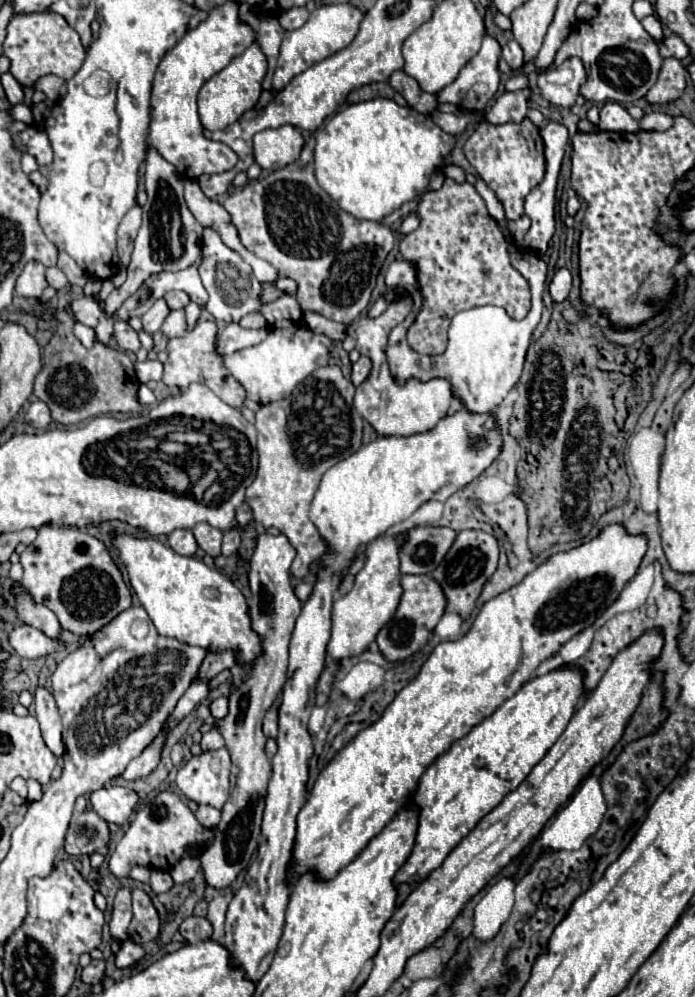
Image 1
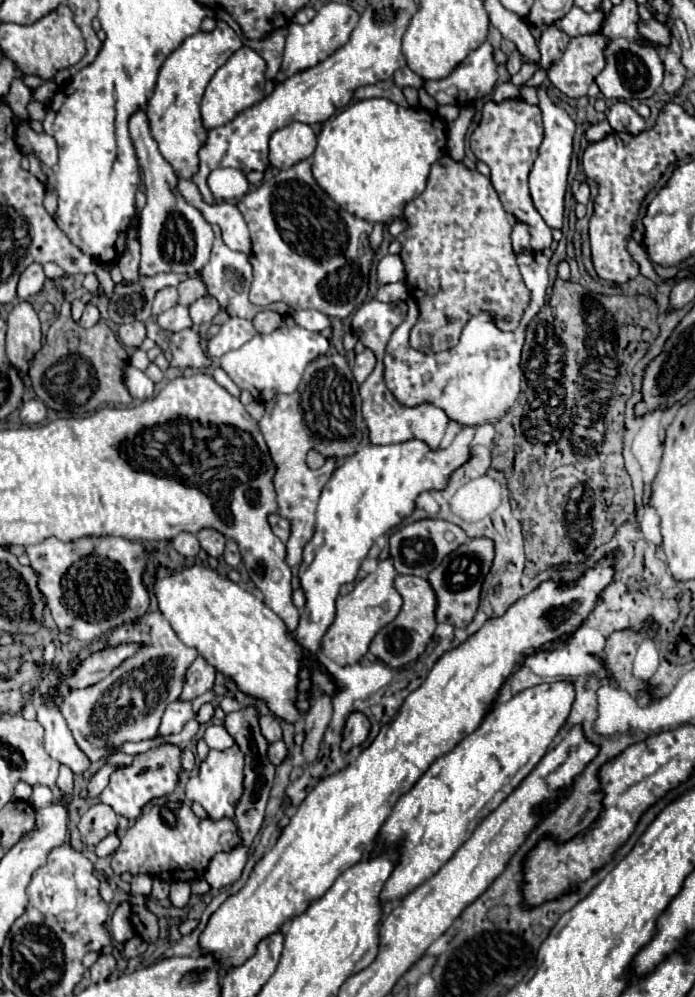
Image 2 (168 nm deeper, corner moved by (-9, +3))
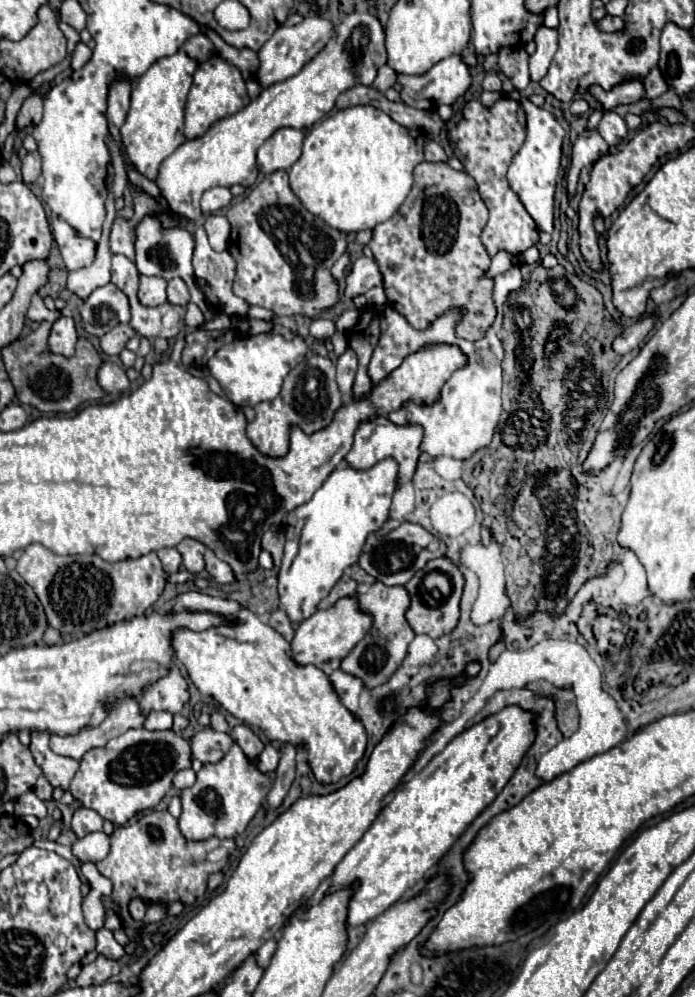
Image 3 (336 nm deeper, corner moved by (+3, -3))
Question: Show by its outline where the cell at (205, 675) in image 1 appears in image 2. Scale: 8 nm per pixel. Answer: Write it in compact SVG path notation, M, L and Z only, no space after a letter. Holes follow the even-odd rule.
M198 656L184 674L184 688L178 700L194 700L196 696L204 694L214 686L214 676L216 670L208 666L208 662L204 662L202 656Z

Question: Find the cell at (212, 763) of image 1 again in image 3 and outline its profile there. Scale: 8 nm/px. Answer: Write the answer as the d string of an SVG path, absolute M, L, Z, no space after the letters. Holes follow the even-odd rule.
M234 742L228 754L216 764L204 764L198 772L196 784L180 792L182 816L178 818L180 832L188 840L206 840L212 836L232 838L242 834L248 822L254 818L270 790L270 778L262 774L252 760L248 760L242 748Z

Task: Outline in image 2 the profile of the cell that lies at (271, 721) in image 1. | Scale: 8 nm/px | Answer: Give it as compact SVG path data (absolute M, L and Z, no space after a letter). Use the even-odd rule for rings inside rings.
M260 716L258 718L260 724L260 732L262 736L268 740L268 744L278 742L282 738L282 730L280 730L280 720L276 716Z

